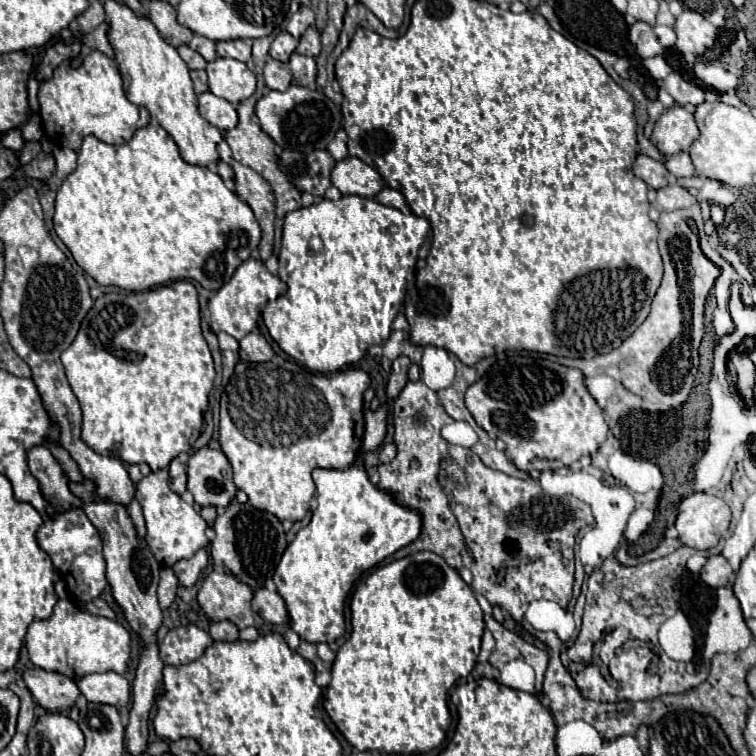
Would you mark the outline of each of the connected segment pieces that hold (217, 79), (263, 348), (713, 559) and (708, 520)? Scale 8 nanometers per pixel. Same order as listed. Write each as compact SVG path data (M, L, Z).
M217 58L207 64L209 90L233 106L255 92L255 74L239 60Z
M259 330L249 332L239 346L239 356L245 362L269 362L273 358L273 348Z
M719 554L719 556L709 556L707 564L701 570L701 580L711 588L719 588L729 582L731 574L733 574L731 564Z
M695 492L679 504L679 516L675 528L679 540L695 550L709 550L719 544L731 522L731 510L725 500Z

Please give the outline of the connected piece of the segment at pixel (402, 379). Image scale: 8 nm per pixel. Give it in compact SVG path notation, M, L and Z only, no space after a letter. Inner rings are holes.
M400 356L393 362L393 370L391 370L391 376L389 376L389 386L387 386L389 398L395 398L399 394L399 390L405 386L410 365L411 361L406 356Z

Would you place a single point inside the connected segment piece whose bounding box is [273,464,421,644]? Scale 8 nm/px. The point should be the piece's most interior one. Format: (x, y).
(355, 525)

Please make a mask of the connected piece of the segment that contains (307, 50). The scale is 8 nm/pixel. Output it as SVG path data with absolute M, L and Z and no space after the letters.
M309 28L301 40L299 40L299 46L297 46L297 52L303 54L303 56L319 56L321 52L321 40L319 40L319 32L315 28Z

